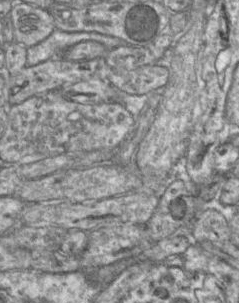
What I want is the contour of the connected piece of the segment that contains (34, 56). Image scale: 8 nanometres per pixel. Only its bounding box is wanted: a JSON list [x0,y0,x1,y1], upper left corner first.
[27,29,129,66]

